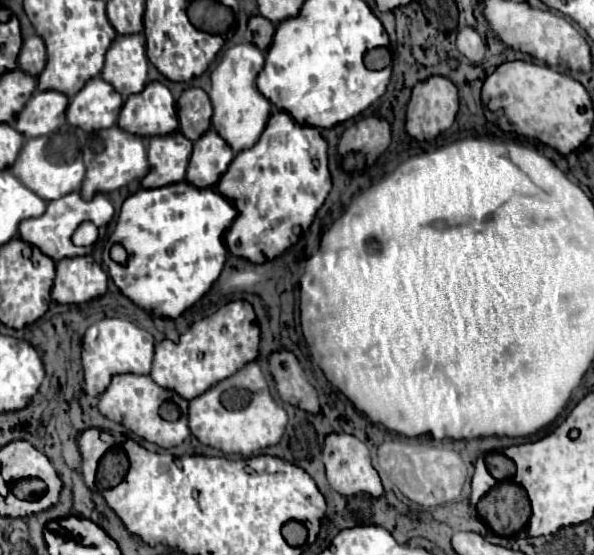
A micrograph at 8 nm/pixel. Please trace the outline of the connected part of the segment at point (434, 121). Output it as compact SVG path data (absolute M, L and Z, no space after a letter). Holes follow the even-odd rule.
M429 77L413 87L407 105L407 133L419 141L449 129L459 111L457 87L447 77ZM421 127L421 131L419 131Z

